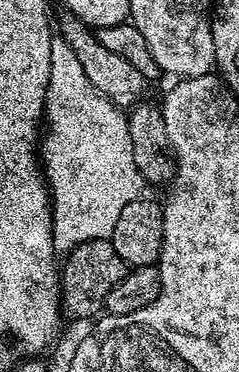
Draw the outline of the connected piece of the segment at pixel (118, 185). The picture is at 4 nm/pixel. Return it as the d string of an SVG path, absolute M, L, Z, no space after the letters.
M61 35L52 39L40 164L50 191L54 248L62 255L85 241L110 238L120 211L144 193L142 173L136 167L136 155L132 155L127 114L96 91Z

